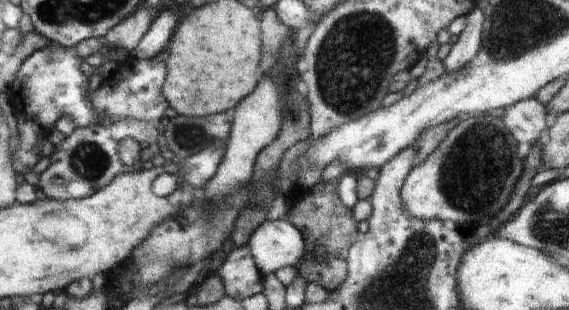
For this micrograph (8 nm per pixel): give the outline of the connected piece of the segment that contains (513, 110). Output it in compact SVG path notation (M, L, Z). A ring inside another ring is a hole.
M538 97L518 101L504 109L504 125L518 143L534 145L549 127L550 119Z

